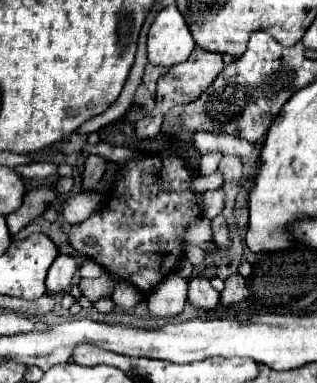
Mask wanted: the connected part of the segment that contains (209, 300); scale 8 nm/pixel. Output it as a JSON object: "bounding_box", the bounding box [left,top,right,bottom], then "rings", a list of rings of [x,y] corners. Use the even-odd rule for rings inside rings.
{"bounding_box":[189,276,219,310],"rings":[[[193,276],[189,278],[189,302],[203,310],[213,310],[219,302],[219,292],[211,288],[207,278]]]}

